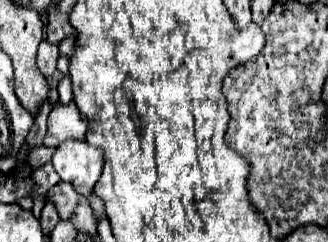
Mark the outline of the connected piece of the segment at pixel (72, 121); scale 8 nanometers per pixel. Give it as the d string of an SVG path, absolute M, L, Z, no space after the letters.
M60 102L54 104L48 116L48 132L44 138L44 146L60 146L64 140L84 140L88 130L86 116L80 114L78 106L72 102L62 106Z

